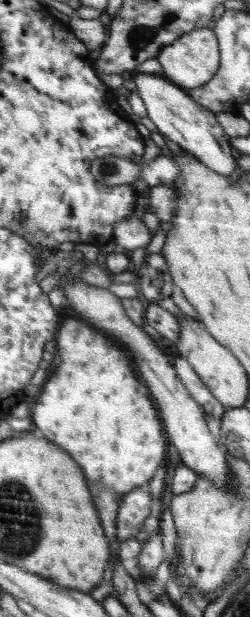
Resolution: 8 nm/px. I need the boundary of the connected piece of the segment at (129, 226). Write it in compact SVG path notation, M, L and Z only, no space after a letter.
M130 215L125 220L117 222L112 240L122 251L131 252L136 250L136 248L147 246L152 237L150 230L146 227L142 218Z

